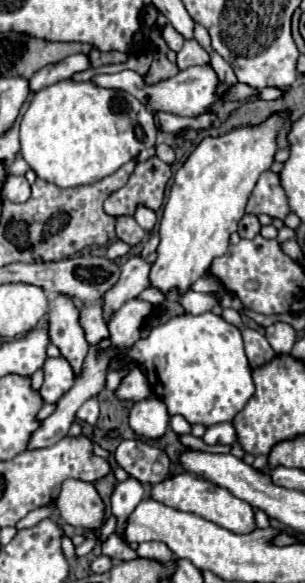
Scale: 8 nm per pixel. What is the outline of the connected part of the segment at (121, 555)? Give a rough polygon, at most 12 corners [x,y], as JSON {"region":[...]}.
{"region":[[116,532],[102,542],[102,554],[132,560],[136,552]]}

